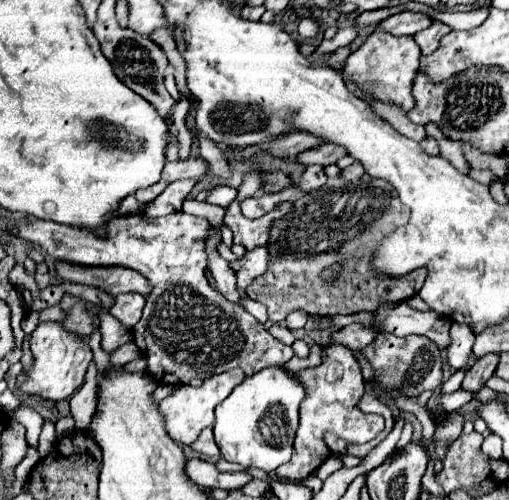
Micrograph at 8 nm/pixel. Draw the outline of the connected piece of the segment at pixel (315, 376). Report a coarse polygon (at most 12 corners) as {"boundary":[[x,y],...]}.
{"boundary":[[343,344],[297,372],[307,388],[293,456],[277,476],[301,480],[329,456],[325,432],[363,444],[383,416],[359,408],[361,364]]}

